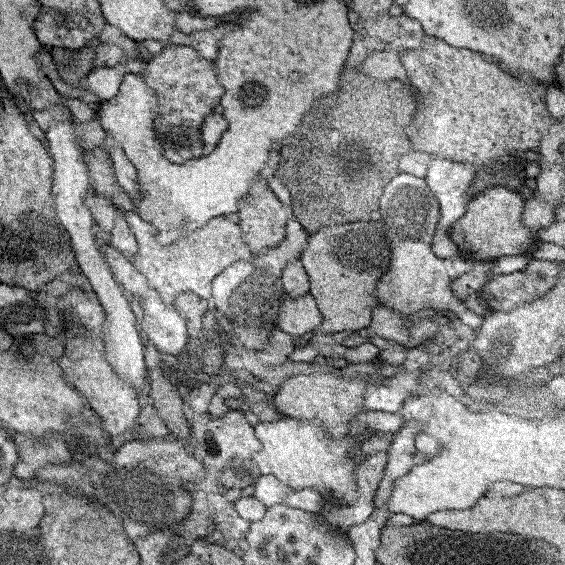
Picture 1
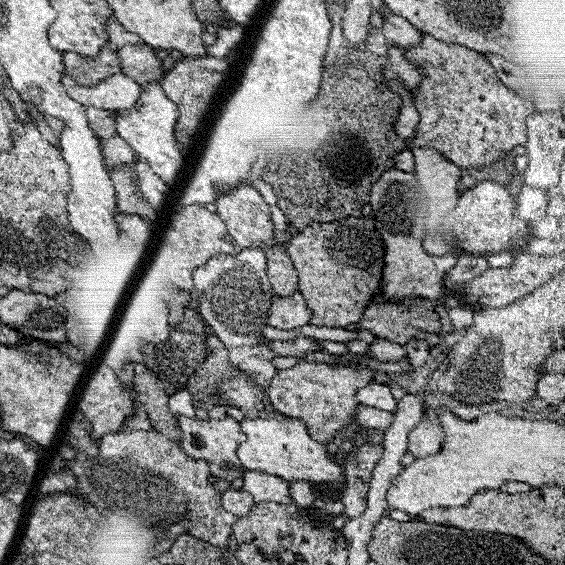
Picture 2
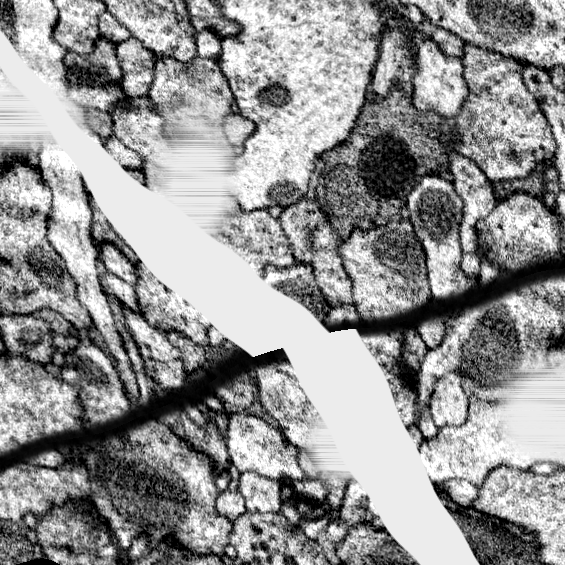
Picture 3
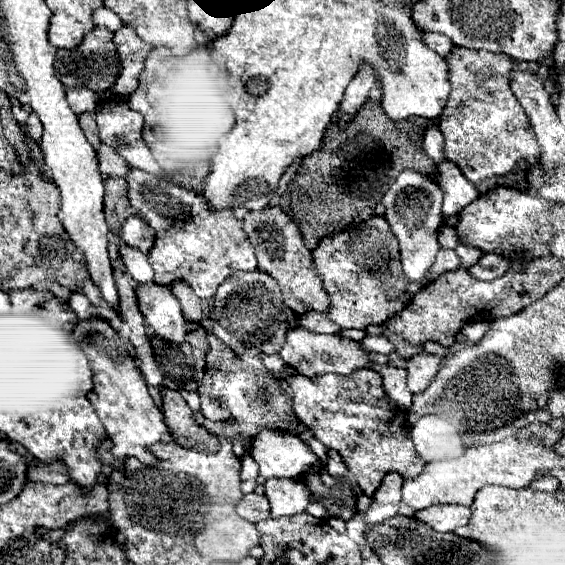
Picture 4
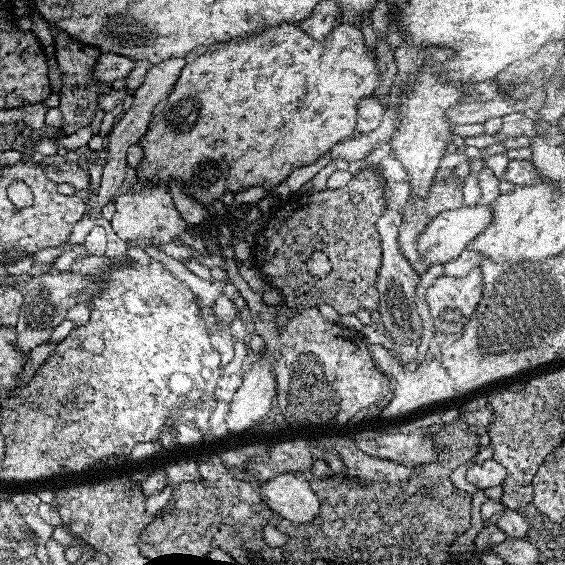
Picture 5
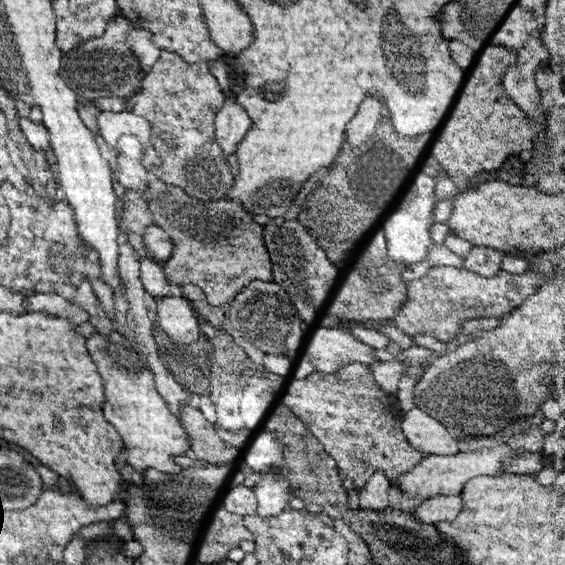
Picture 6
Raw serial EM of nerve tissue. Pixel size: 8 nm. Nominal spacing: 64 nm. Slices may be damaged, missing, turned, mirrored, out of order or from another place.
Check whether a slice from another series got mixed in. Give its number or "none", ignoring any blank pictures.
5

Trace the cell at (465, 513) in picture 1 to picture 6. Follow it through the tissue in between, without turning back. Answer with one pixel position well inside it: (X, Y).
(536, 539)

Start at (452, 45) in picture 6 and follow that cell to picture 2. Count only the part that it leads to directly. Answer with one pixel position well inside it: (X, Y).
(399, 31)

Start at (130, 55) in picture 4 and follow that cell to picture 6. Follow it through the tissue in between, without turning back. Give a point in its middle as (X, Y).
(139, 41)

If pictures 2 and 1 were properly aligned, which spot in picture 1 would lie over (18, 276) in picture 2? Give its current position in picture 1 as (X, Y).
(2, 269)

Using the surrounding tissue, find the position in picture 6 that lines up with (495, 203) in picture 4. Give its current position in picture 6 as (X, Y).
(485, 198)

